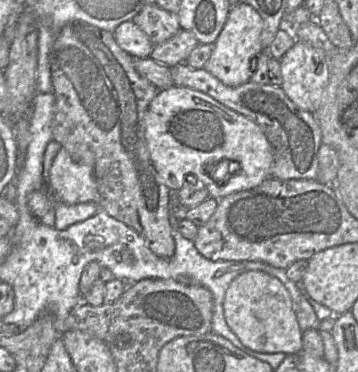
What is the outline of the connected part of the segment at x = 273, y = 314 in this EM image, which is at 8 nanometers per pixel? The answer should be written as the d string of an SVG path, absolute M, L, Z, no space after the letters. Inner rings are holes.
M248 271L239 275L225 293L223 309L231 331L251 350L290 355L303 349L302 331L290 295L276 277L260 271Z

